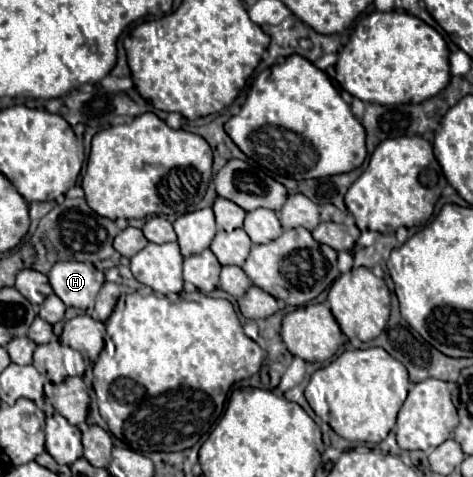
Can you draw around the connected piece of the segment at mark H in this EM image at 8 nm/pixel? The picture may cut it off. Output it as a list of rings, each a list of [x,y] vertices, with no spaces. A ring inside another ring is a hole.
[[[56,262],[48,280],[54,294],[66,306],[88,310],[104,284],[104,272],[88,262]]]

